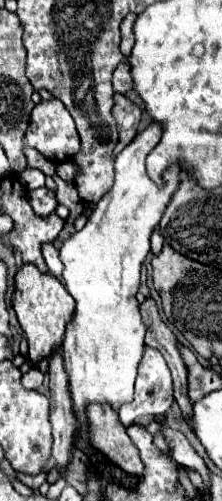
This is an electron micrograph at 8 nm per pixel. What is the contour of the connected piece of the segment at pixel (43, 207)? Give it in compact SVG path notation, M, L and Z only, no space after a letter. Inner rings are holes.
M46 186L44 188L36 188L36 190L30 190L26 194L26 198L28 198L30 206L34 208L34 212L36 214L42 214L42 216L52 214L56 210L56 206L58 206L56 194L52 190L48 190Z

